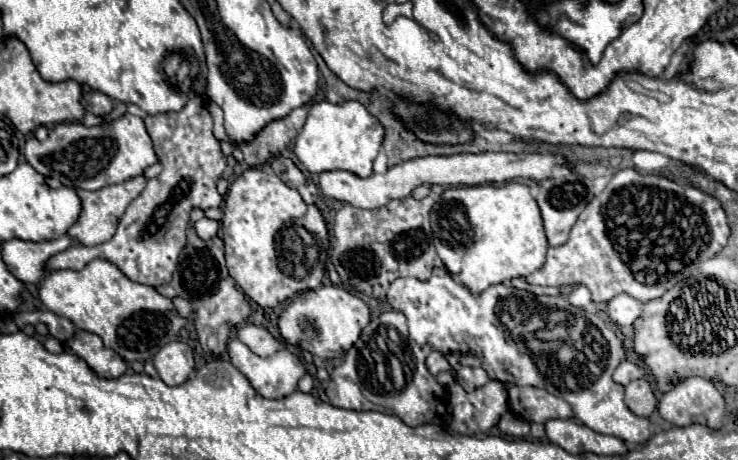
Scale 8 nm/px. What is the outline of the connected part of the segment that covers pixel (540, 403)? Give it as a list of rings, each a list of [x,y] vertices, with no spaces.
[[[511,386],[509,408],[531,424],[545,424],[555,418],[573,418],[573,410],[565,400],[535,386]]]

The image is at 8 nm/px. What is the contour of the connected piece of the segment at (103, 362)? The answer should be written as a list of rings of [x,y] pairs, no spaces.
[[[77,332],[73,340],[65,344],[69,352],[81,356],[101,378],[119,378],[127,370],[127,362],[117,356],[117,352],[103,346],[103,340],[91,332]]]

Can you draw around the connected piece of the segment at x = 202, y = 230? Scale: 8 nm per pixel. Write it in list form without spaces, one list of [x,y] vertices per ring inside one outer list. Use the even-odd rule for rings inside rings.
[[[201,218],[199,222],[193,224],[195,230],[197,230],[197,236],[201,240],[211,240],[213,236],[217,236],[219,232],[219,222],[217,220],[211,220],[211,218]]]

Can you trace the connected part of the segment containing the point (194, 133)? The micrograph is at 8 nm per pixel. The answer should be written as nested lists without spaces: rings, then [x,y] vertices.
[[[195,96],[185,104],[181,112],[145,116],[145,128],[153,140],[153,148],[163,164],[163,170],[157,178],[151,178],[145,190],[129,204],[123,218],[119,220],[117,232],[109,242],[97,246],[75,244],[65,252],[53,256],[47,262],[47,270],[81,270],[95,258],[105,258],[117,264],[127,278],[139,284],[163,286],[169,284],[181,248],[185,248],[185,230],[189,224],[189,212],[193,208],[211,208],[221,206],[223,198],[215,190],[217,180],[221,178],[227,160],[221,152],[219,140],[213,136],[213,120],[207,110],[207,104],[201,96]]]

